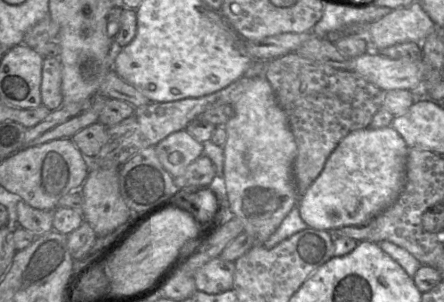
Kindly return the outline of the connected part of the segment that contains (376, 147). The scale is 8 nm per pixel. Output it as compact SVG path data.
M392 126L350 132L330 154L319 176L299 195L297 207L302 220L310 228L328 232L369 223L399 197L405 181L408 150Z

